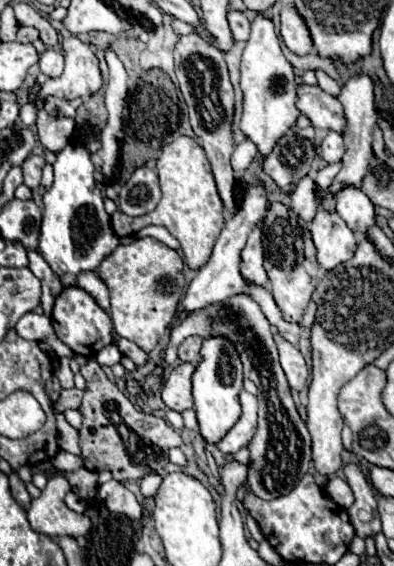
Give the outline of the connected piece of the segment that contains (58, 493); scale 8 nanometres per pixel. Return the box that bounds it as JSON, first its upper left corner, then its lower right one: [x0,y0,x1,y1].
[27,477,91,539]

